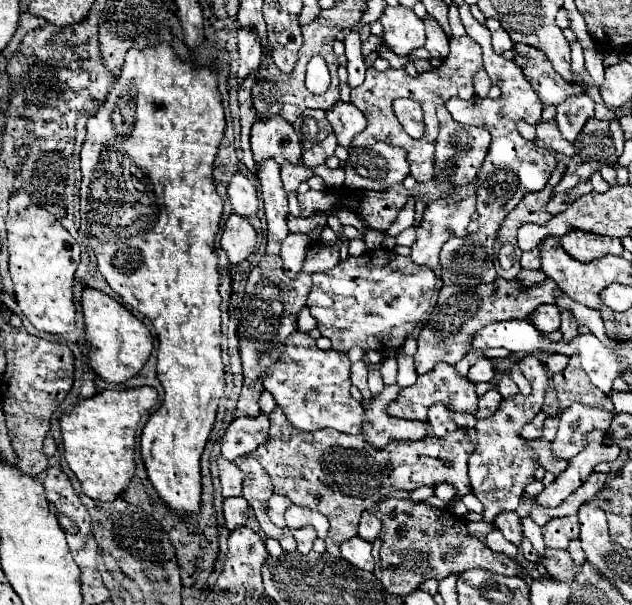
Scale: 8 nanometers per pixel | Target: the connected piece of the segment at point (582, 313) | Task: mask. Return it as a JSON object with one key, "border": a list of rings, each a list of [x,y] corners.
{"border":[[[562,294],[558,300],[556,300],[556,306],[558,308],[566,308],[570,312],[574,312],[578,324],[582,326],[588,326],[590,332],[602,342],[602,344],[608,344],[608,346],[616,346],[616,342],[612,338],[606,336],[606,330],[604,330],[604,322],[602,322],[602,316],[598,310],[592,310],[592,308],[586,308],[584,304],[578,304],[574,300],[570,300],[566,294]]]}

